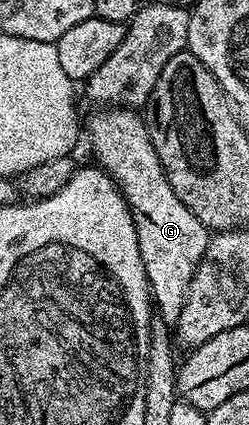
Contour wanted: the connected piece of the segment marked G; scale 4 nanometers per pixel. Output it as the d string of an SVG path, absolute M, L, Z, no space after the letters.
M106 106L98 110L90 120L90 148L98 159L95 160L97 167L104 169L114 179L114 183L125 196L130 211L134 213L140 258L144 262L146 276L150 279L150 295L157 315L163 324L177 325L180 310L184 306L187 294L190 293L190 279L194 277L194 271L197 270L210 244L211 233L200 222L200 218L196 218L196 214L192 214L192 210L188 210L188 206L184 206L184 202L176 198L176 190L172 190L164 174L164 166L152 146L146 121L135 109Z

